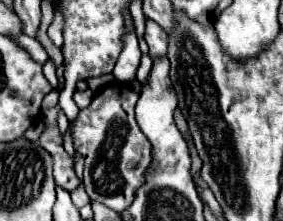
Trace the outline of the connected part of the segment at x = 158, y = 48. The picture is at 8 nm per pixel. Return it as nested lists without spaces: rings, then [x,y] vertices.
[[[147,20],[147,28],[145,28],[145,42],[149,44],[149,56],[155,58],[163,58],[167,56],[167,44],[169,44],[169,36],[153,22]]]

